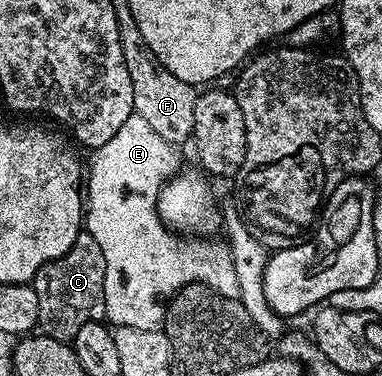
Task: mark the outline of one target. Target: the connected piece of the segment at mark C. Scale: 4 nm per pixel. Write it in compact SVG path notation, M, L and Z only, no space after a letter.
M87 231L80 232L62 256L43 265L34 275L40 308L39 328L55 341L71 342L86 323L103 322L106 317L105 279L106 259L102 255L101 242Z

